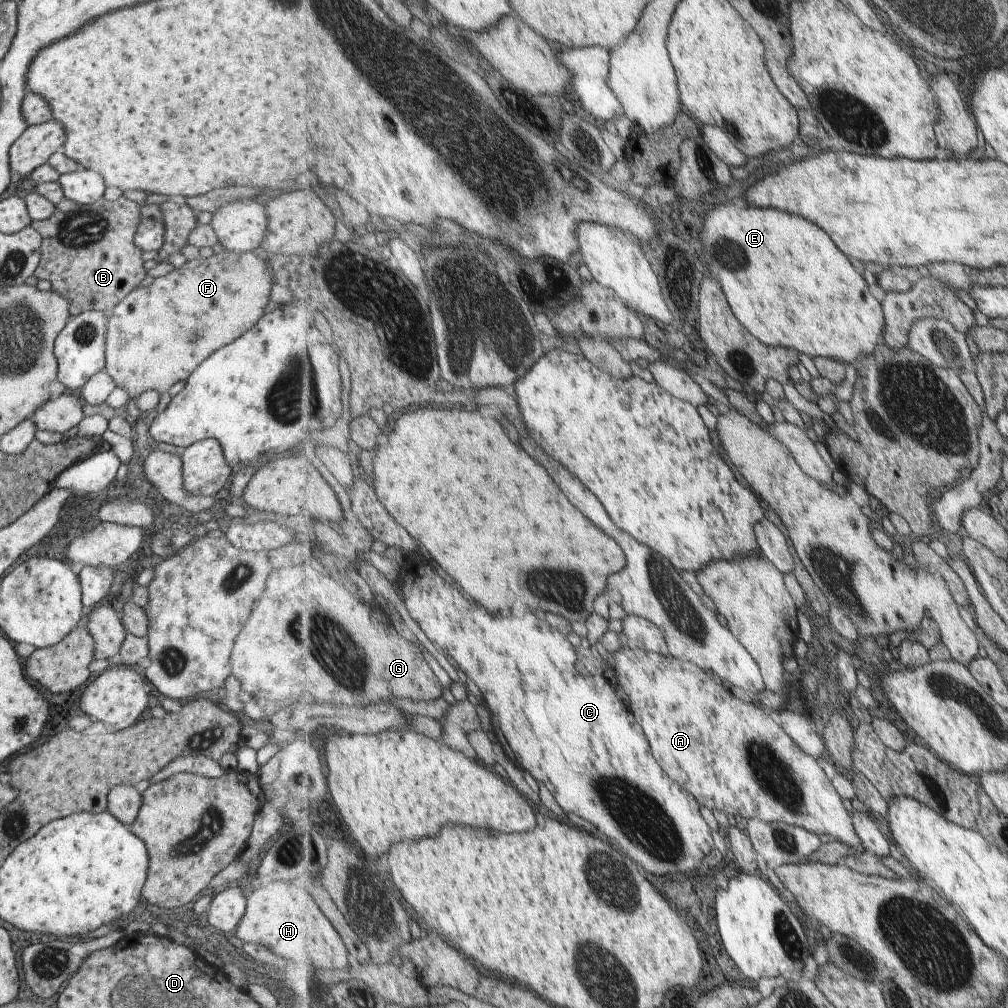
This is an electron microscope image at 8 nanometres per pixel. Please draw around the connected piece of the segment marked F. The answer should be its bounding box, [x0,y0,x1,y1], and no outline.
[104,250,280,399]

